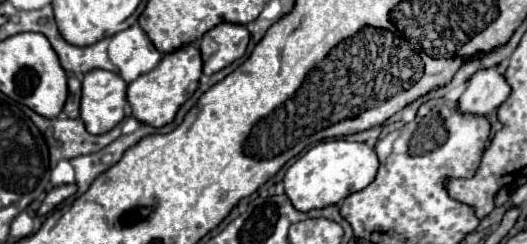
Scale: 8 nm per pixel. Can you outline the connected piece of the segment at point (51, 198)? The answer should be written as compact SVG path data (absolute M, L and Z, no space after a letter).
M60 185L60 187L54 187L54 189L46 195L41 206L37 210L37 216L47 216L64 200L68 199L70 195L74 195L74 193L76 193L76 185Z

